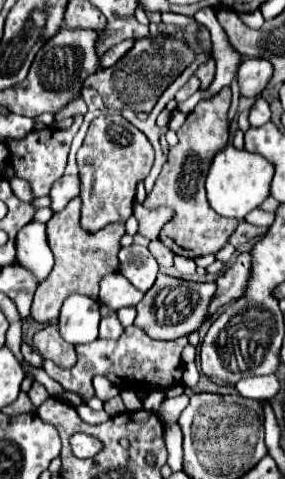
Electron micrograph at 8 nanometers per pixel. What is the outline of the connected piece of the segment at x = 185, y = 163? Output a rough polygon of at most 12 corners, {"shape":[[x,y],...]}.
{"shape":[[231,89],[203,99],[177,131],[147,209],[171,207],[159,241],[215,255],[239,221],[205,199],[229,143]]}

